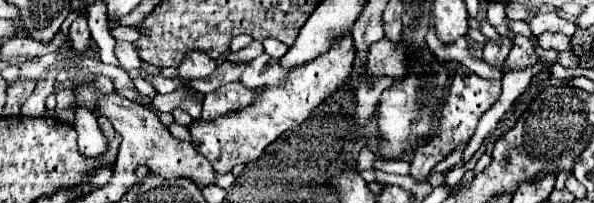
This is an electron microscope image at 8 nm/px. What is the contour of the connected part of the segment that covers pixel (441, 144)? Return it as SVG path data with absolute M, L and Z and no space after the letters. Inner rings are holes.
M461 68L455 72L453 76L453 82L449 86L449 96L445 100L445 106L443 106L443 112L441 112L441 122L437 126L437 130L433 130L433 138L427 146L421 146L419 150L415 150L415 156L411 160L411 176L415 180L425 180L429 170L439 162L443 160L449 152L453 152L459 144L463 142L469 142L469 138L473 136L475 132L475 126L481 118L481 114L499 98L501 94L501 82L499 80L485 80L485 78L479 78L475 72L471 72L469 68Z

